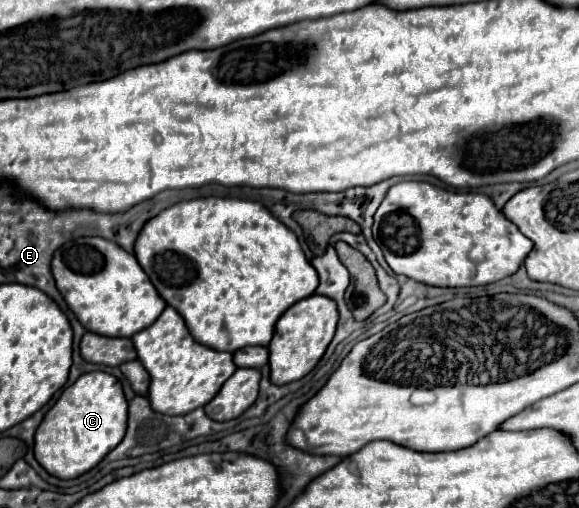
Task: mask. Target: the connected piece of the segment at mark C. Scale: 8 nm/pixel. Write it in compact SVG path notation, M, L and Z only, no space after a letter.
M104 371L84 373L48 409L34 435L36 461L58 479L74 479L98 465L126 433L128 403L120 381Z

